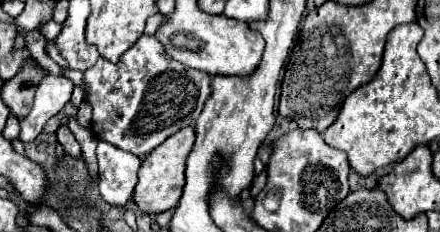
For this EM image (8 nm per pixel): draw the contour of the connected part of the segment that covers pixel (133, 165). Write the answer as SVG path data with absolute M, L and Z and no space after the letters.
M106 141L98 143L98 163L100 163L100 195L108 205L124 207L132 199L136 187L136 173L140 159L132 153L118 151Z

